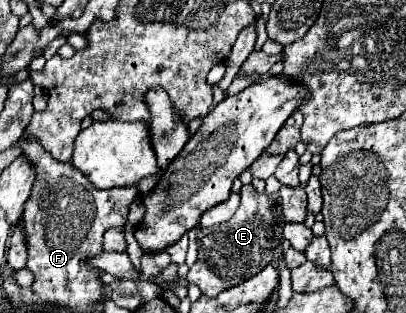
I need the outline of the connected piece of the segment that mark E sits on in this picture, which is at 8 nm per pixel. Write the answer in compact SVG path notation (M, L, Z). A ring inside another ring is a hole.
M243 185L241 205L235 215L227 223L221 223L221 229L201 229L197 233L199 255L195 265L189 269L189 285L197 285L207 297L217 297L221 291L239 285L265 269L265 265L273 261L275 251L273 223L269 197L259 195L253 185Z

